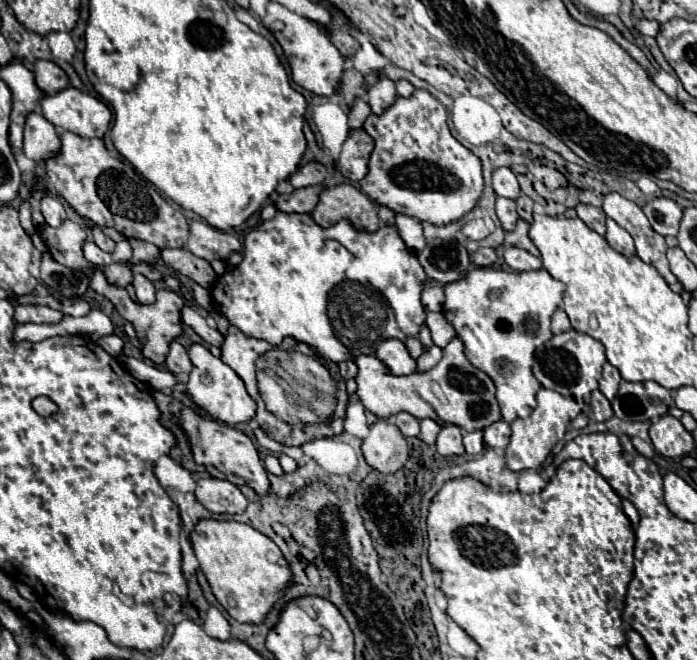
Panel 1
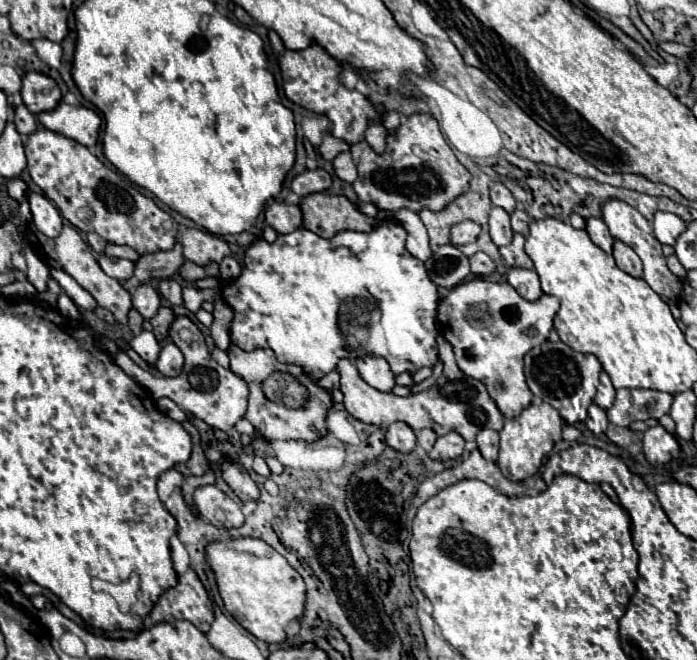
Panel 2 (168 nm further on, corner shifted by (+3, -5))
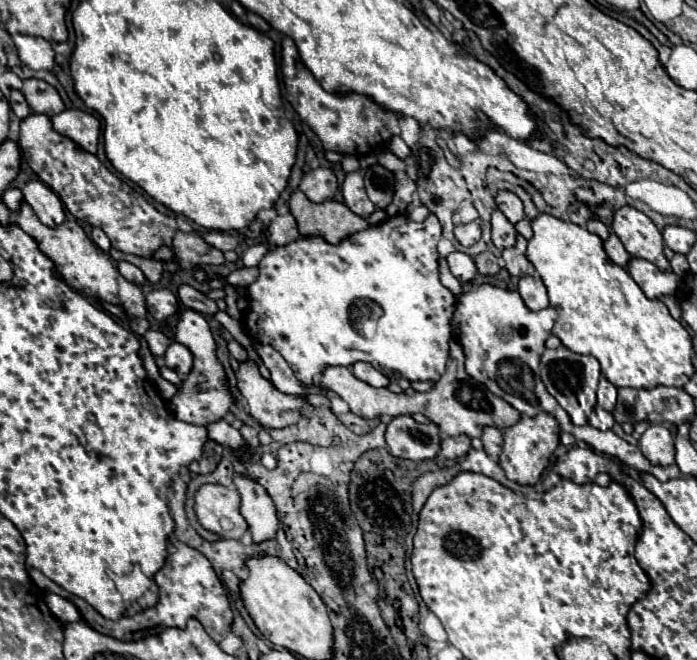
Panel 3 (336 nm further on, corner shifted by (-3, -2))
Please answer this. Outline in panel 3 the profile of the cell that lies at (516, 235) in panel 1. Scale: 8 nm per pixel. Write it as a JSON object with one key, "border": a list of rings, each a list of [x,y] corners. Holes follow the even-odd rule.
{"border":[[[519,235],[515,247],[503,251],[503,257],[505,257],[505,263],[507,263],[505,267],[509,269],[511,275],[517,275],[517,277],[523,277],[523,275],[533,277],[535,275],[535,267],[525,257],[525,247],[527,247],[527,241]]]}

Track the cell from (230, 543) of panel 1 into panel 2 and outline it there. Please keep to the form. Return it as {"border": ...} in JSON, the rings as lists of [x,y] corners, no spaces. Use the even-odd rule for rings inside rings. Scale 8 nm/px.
{"border":[[[259,538],[209,542],[205,546],[205,558],[215,574],[227,612],[255,638],[265,642],[283,642],[285,624],[299,618],[305,606],[305,582],[289,562]]]}

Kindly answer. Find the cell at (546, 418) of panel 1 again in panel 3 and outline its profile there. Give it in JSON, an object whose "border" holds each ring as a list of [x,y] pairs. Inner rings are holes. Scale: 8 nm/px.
{"border":[[[539,413],[537,417],[521,415],[521,419],[513,425],[503,429],[503,453],[499,455],[499,465],[503,467],[507,479],[519,483],[519,485],[535,485],[541,479],[541,473],[549,465],[549,459],[553,451],[559,445],[559,425],[557,421],[547,415]]]}

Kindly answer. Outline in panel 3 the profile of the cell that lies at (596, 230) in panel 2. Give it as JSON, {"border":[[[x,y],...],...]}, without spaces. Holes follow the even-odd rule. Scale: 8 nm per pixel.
{"border":[[[611,233],[609,239],[605,241],[605,251],[607,251],[609,259],[619,267],[627,267],[627,263],[631,261],[631,255],[625,251],[623,243],[619,241],[619,237],[615,233]]]}

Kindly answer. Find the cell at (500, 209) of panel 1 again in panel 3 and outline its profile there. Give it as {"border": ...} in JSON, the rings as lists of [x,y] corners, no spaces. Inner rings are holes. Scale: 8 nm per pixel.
{"border":[[[493,211],[493,217],[491,217],[491,227],[493,227],[493,245],[503,251],[507,247],[513,247],[515,245],[515,237],[517,237],[517,231],[515,227],[507,221],[507,217],[501,213],[501,211]]]}

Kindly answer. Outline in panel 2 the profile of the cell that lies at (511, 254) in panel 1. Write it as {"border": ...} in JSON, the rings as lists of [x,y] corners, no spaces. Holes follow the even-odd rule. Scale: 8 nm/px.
{"border":[[[511,266],[509,272],[507,272],[507,282],[527,300],[537,300],[543,294],[535,270]]]}

